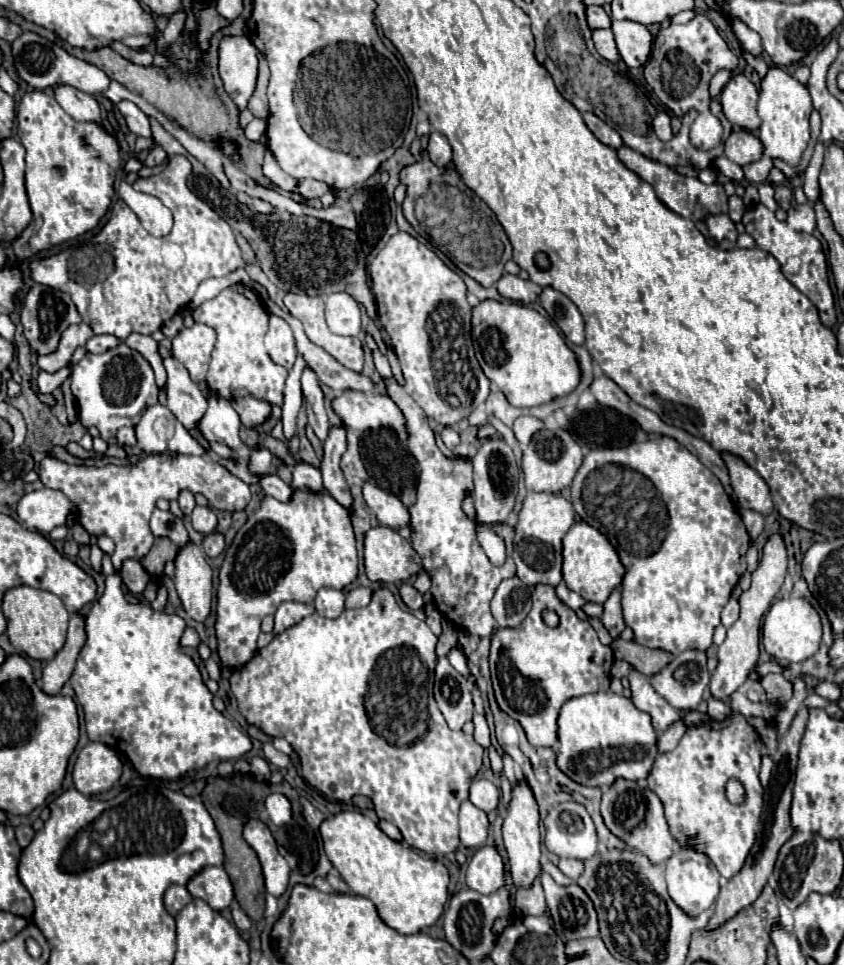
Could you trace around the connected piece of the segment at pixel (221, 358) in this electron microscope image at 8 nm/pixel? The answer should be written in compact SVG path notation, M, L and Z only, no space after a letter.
M232 285L224 289L218 297L202 303L194 311L196 323L210 325L218 333L216 347L212 351L208 387L214 395L224 399L234 399L242 395L252 395L256 399L282 405L282 389L288 371L268 357L264 349L264 335L268 331L268 313L258 299L258 295L246 285Z

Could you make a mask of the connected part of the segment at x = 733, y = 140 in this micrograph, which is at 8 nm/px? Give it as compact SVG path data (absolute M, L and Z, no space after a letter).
M734 129L724 143L724 155L744 167L762 157L760 139L744 129Z

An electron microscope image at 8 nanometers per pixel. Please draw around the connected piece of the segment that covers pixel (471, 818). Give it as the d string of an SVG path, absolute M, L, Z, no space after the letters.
M464 801L460 807L460 841L466 849L474 851L486 843L488 837L488 817L484 811Z

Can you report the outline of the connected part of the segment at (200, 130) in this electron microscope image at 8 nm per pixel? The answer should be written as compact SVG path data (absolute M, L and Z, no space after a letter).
M216 33L210 41L210 49L204 55L204 67L196 69L196 77L190 79L190 83L186 83L178 73L174 71L166 71L162 67L142 67L136 65L128 59L124 59L122 55L118 55L112 47L100 47L94 51L88 49L76 49L70 47L66 43L62 43L62 47L72 53L74 57L80 57L96 67L100 67L104 73L108 73L110 79L122 83L124 87L128 87L130 91L138 91L138 95L142 95L150 105L154 105L158 111L162 111L166 117L174 119L178 125L182 125L182 129L186 129L190 135L206 139L206 141L214 141L218 137L228 137L232 141L238 143L240 147L240 165L244 169L244 173L248 173L256 183L260 183L262 187L274 187L272 181L262 173L262 159L266 153L266 147L262 143L250 143L244 137L244 131L238 125L238 107L234 105L234 101L228 97L228 93L224 91L222 79L218 75L218 43L222 39L222 33Z

